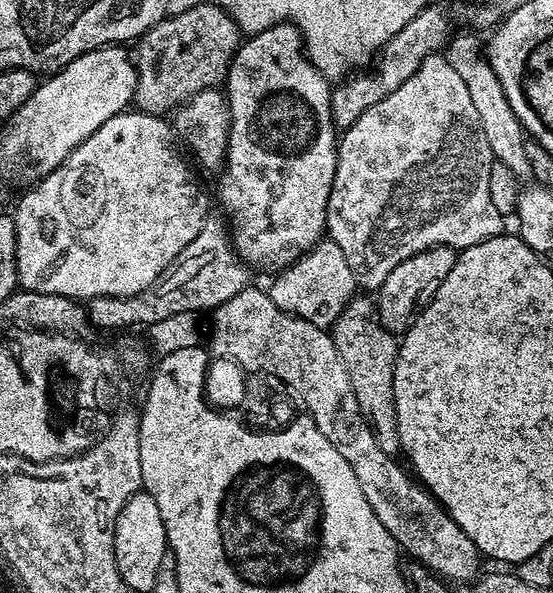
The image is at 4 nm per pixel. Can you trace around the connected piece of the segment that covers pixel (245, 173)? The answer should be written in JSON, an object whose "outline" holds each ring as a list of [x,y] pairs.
{"outline":[[[293,24],[274,25],[260,33],[252,33],[240,44],[235,58],[231,60],[231,66],[227,68],[225,78],[225,96],[227,98],[227,110],[231,116],[231,126],[227,136],[227,156],[221,166],[219,177],[219,205],[227,212],[226,220],[229,222],[231,244],[235,246],[235,252],[239,254],[243,264],[255,269],[272,269],[278,271],[292,265],[294,261],[300,261],[318,241],[324,240],[327,233],[327,204],[329,195],[333,189],[333,179],[337,171],[337,130],[331,114],[332,82],[324,77],[323,72],[317,68],[307,57],[307,50],[303,47],[303,36],[299,28]]]}

